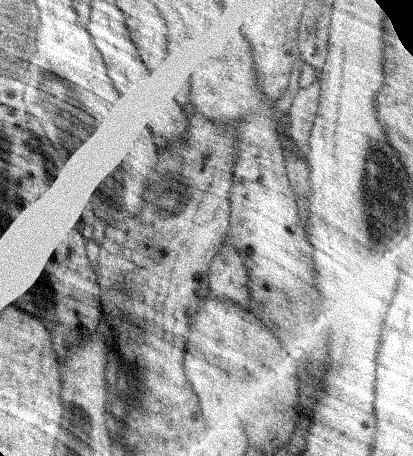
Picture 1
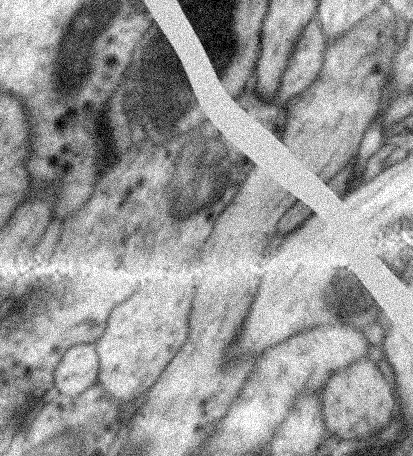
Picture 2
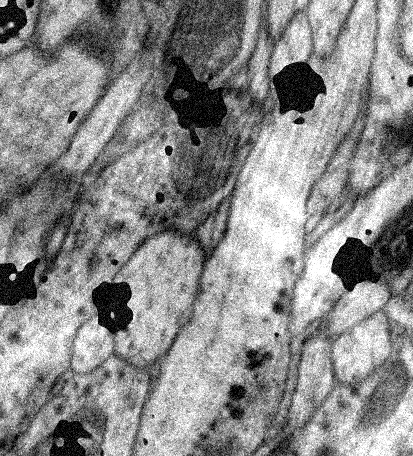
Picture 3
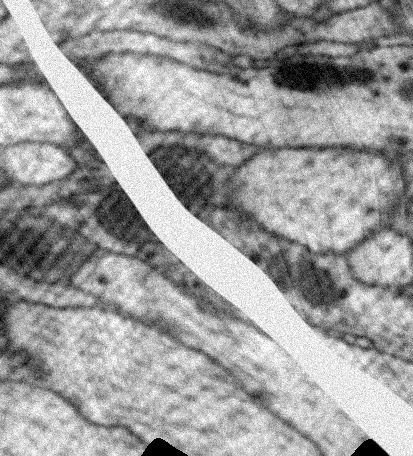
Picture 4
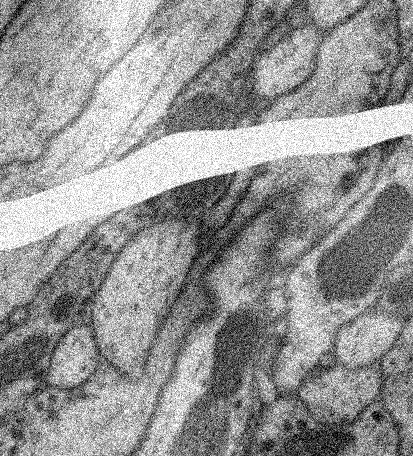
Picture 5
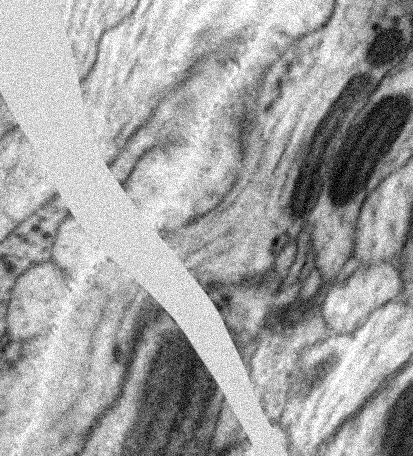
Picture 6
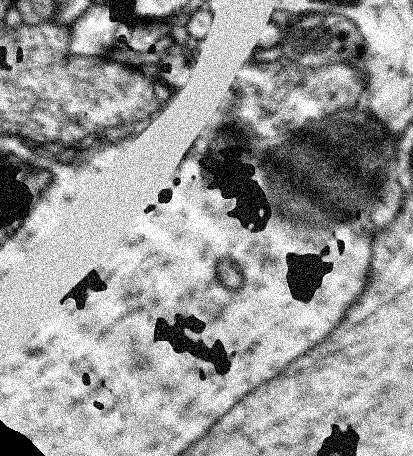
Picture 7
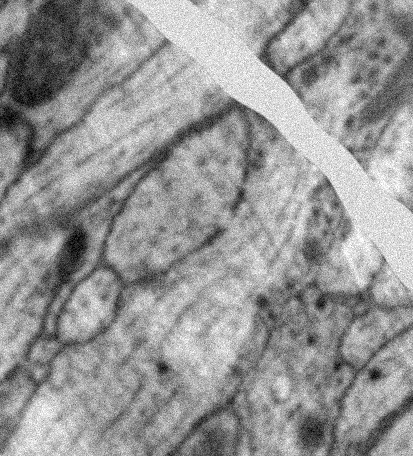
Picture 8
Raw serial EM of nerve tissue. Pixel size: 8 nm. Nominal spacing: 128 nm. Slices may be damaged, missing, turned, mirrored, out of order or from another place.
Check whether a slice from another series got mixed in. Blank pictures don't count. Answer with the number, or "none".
7

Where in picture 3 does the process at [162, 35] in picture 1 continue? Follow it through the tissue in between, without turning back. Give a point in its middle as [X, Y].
[294, 48]

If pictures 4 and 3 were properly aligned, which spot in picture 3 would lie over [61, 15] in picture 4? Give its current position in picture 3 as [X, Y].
[395, 86]

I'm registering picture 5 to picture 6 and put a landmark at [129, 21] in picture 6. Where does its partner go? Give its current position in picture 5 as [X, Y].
[138, 47]

